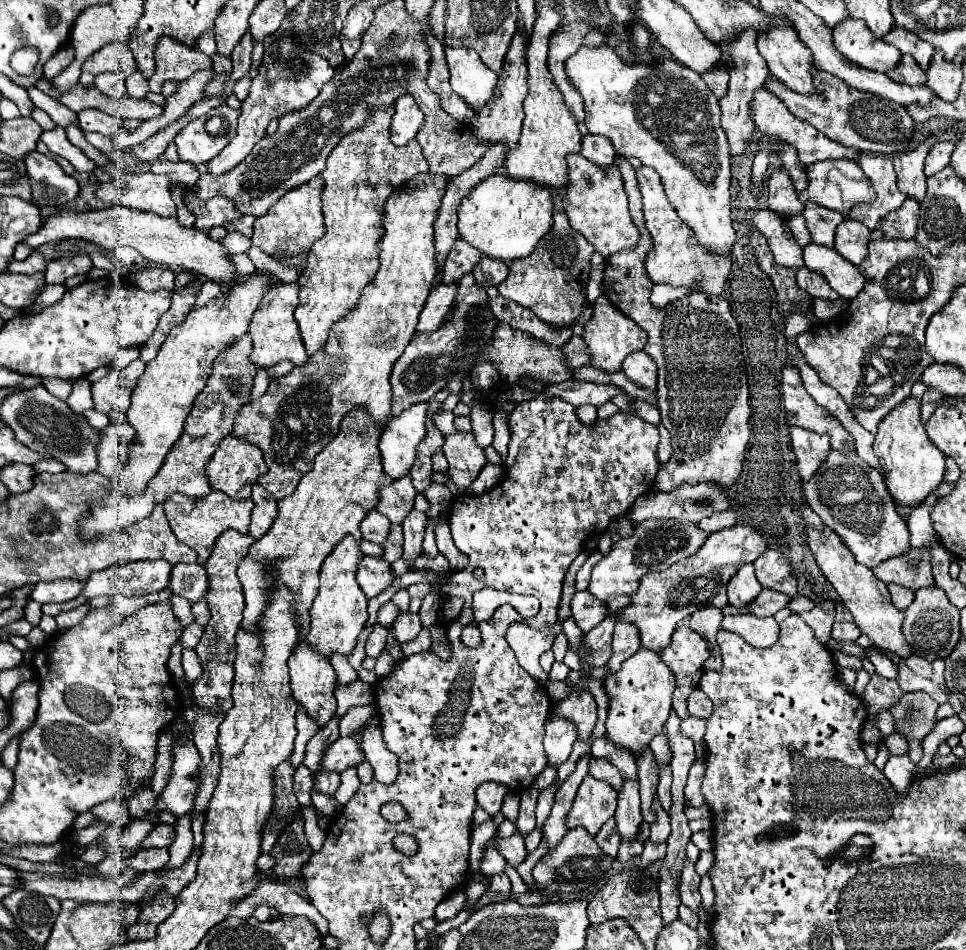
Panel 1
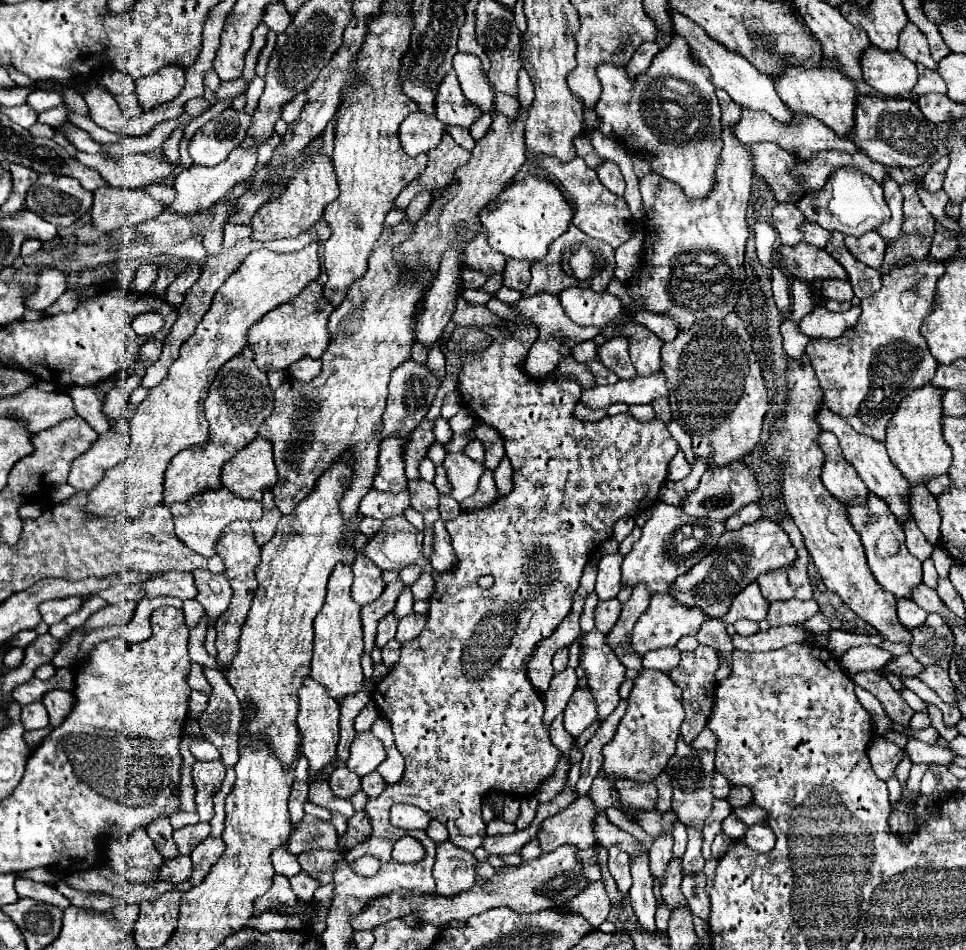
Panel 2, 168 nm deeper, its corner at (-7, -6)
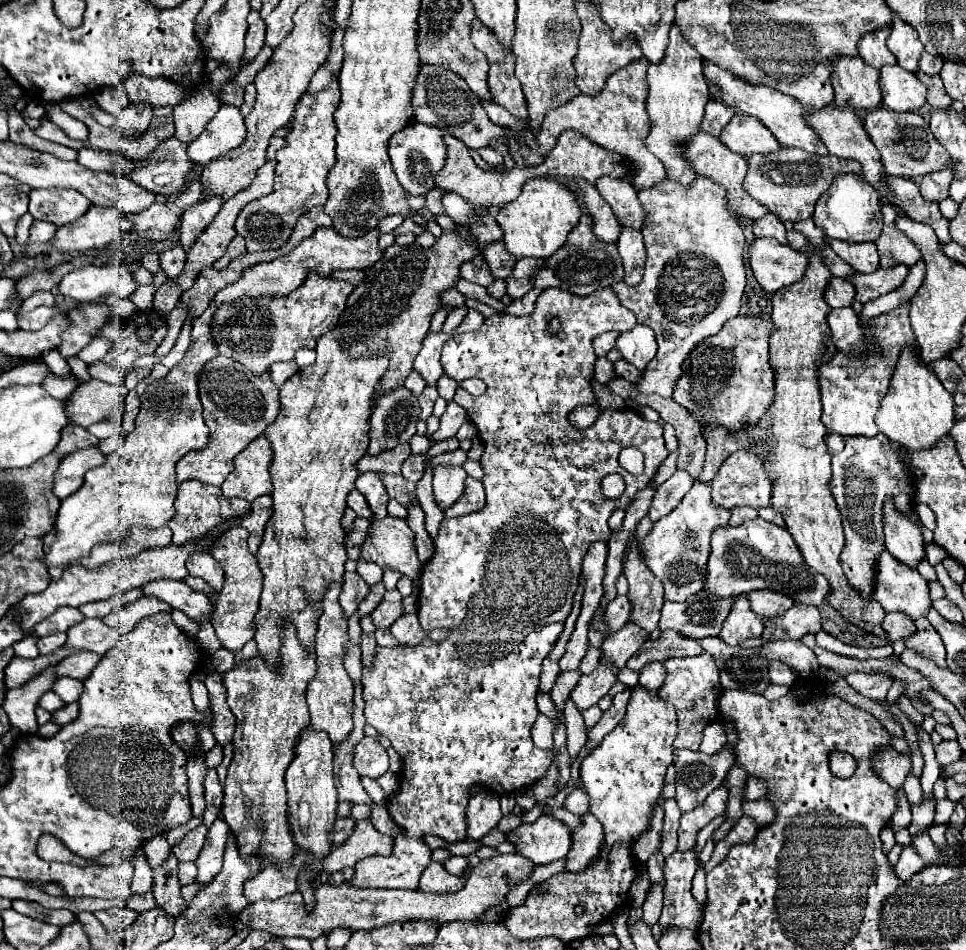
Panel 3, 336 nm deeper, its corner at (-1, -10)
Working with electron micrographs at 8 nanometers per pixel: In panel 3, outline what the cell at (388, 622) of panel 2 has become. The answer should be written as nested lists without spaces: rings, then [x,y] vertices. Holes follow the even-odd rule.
[[[398,590],[386,592],[382,602],[376,606],[376,610],[372,612],[374,618],[374,626],[380,630],[388,630],[392,622],[396,622],[402,616],[402,596]]]

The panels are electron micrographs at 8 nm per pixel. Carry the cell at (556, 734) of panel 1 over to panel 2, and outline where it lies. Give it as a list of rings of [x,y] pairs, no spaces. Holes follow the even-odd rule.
[[[578,688],[564,710],[564,728],[572,738],[578,738],[592,722],[596,722],[596,706],[588,688]]]

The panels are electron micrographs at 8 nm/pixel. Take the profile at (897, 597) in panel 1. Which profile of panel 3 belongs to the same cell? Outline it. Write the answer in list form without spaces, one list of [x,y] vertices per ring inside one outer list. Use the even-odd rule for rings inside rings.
[[[892,612],[892,614],[886,614],[882,622],[882,630],[888,634],[892,642],[896,642],[912,636],[912,632],[916,632],[916,626],[908,616],[902,616],[900,612]]]

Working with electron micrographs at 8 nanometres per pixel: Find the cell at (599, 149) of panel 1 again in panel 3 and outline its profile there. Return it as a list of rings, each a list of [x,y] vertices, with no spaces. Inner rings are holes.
[[[600,178],[596,184],[600,196],[610,204],[612,212],[616,214],[620,226],[624,228],[634,228],[642,230],[646,222],[646,212],[640,206],[638,192],[634,186],[626,180],[616,180],[616,178]]]

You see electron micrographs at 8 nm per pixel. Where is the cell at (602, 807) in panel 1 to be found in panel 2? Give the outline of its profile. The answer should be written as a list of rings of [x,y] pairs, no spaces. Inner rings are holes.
[[[580,796],[570,808],[546,818],[538,832],[538,840],[544,852],[552,852],[564,844],[576,844],[580,850],[594,848],[594,820],[598,816],[598,808],[592,798]]]

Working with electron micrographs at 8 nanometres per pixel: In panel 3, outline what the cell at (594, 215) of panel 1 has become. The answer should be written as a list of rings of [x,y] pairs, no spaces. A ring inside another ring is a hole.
[[[576,180],[580,190],[582,190],[582,196],[584,196],[584,202],[590,210],[590,216],[594,220],[594,234],[602,240],[602,242],[616,242],[618,236],[620,236],[620,224],[612,212],[612,208],[608,206],[608,202],[604,202],[604,198],[598,194],[596,186],[584,182],[584,180]]]

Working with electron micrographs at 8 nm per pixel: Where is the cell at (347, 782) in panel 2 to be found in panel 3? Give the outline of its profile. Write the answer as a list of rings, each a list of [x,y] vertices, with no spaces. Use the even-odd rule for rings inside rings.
[[[354,682],[354,730],[338,746],[334,746],[334,782],[338,790],[338,800],[350,800],[354,804],[372,804],[368,794],[360,784],[360,776],[352,766],[352,748],[364,738],[364,700],[362,686]]]

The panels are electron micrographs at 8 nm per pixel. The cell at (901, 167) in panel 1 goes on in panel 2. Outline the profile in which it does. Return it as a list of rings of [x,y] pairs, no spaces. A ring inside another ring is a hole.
[[[910,180],[902,184],[902,196],[904,196],[904,224],[902,234],[922,234],[922,236],[934,236],[934,216],[924,208],[924,204],[918,198],[918,182]]]

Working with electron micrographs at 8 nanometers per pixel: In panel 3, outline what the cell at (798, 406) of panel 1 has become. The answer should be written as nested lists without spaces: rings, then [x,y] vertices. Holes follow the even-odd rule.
[[[890,498],[884,502],[884,534],[886,534],[886,550],[896,560],[916,570],[926,556],[922,532],[910,518],[906,518],[894,508]]]

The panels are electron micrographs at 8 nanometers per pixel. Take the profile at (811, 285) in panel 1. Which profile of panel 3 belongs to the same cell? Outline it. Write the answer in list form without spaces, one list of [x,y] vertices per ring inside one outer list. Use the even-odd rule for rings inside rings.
[[[832,278],[830,284],[826,286],[824,292],[824,300],[832,306],[832,308],[844,308],[844,306],[852,306],[854,302],[854,284],[844,280],[844,278]]]

